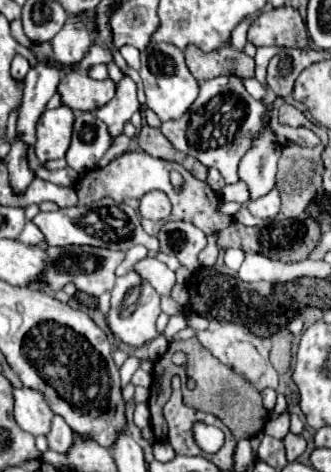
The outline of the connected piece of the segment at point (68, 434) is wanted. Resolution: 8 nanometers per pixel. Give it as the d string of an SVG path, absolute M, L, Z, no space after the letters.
M55 415L51 419L51 429L47 433L47 441L49 441L49 449L57 451L57 453L65 453L73 441L73 431L71 427L63 421L63 417Z

